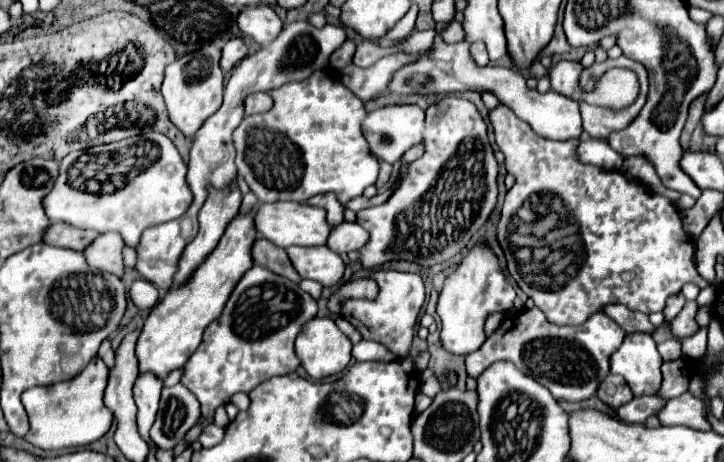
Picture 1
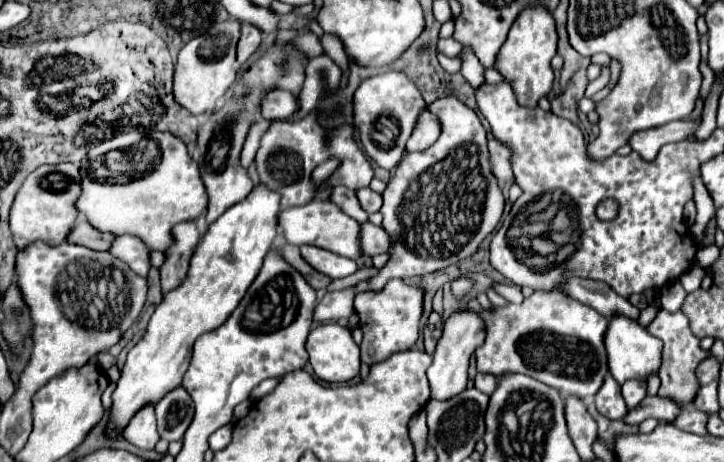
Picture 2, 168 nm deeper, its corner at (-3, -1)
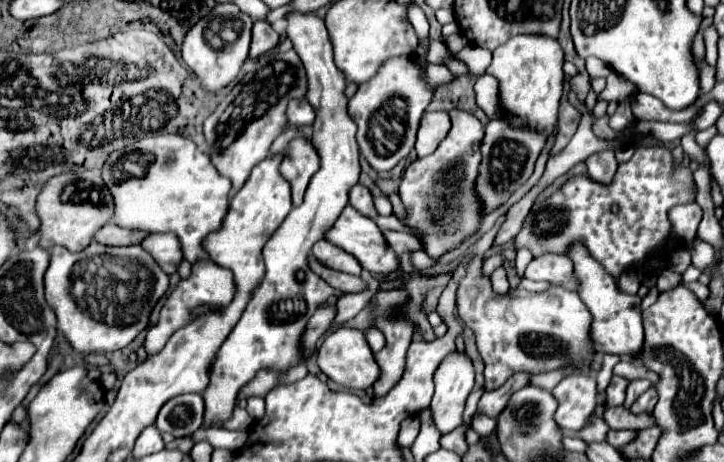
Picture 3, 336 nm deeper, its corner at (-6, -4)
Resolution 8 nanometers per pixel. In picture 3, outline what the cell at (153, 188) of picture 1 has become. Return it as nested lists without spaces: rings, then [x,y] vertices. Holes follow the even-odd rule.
[[[162,133],[162,135],[144,137],[138,141],[138,151],[148,151],[156,157],[144,177],[130,177],[124,181],[114,181],[112,171],[110,171],[112,165],[104,165],[104,169],[102,169],[102,179],[114,197],[112,223],[118,227],[124,227],[124,229],[146,231],[146,233],[174,233],[180,241],[180,249],[182,249],[186,261],[196,263],[198,259],[208,259],[206,251],[202,251],[202,239],[222,225],[222,219],[228,211],[228,191],[232,187],[230,181],[220,177],[214,171],[210,157],[206,153],[202,153],[194,145],[194,141],[190,141],[188,137],[182,137],[182,135]]]

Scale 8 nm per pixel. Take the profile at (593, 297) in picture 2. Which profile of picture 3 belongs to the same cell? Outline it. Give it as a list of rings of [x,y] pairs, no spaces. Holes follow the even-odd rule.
[[[544,255],[542,259],[530,261],[526,267],[526,279],[530,281],[546,281],[550,285],[564,287],[568,291],[576,291],[576,277],[574,277],[574,263],[572,259],[560,255]]]

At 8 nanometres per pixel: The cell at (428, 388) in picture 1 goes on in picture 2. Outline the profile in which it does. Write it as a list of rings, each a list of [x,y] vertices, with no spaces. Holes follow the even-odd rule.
[[[463,308],[461,312],[451,314],[451,318],[445,322],[443,336],[433,354],[433,364],[427,368],[427,378],[431,384],[431,398],[447,400],[467,388],[469,358],[475,352],[475,348],[483,344],[483,340],[485,340],[485,324],[475,312],[469,312],[467,308]]]

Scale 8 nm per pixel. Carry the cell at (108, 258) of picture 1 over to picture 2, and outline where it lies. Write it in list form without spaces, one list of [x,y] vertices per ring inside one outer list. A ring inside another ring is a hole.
[[[129,234],[117,236],[113,246],[111,246],[111,254],[125,260],[135,274],[139,274],[139,276],[149,274],[151,250],[143,244],[143,240],[135,238],[135,236],[129,236]]]

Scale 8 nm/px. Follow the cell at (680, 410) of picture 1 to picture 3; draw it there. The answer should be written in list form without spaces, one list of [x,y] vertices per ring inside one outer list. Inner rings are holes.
[[[610,407],[604,411],[604,421],[608,423],[610,429],[648,429],[656,425],[654,413],[644,411],[644,413],[632,413],[626,407]]]

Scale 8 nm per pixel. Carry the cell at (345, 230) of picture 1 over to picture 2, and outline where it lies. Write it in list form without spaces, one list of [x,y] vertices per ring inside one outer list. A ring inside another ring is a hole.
[[[371,222],[361,224],[361,248],[365,252],[365,256],[377,256],[377,254],[385,254],[389,252],[389,236],[381,226],[375,226]]]

